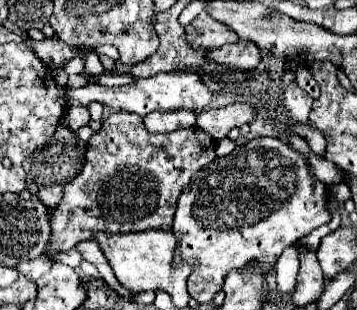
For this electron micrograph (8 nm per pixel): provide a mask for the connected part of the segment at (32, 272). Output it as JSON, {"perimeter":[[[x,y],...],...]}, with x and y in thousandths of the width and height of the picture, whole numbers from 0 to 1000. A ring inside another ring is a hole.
{"perimeter":[[[112,826],[112,832],[101,832],[101,839],[84,839],[84,845],[73,845],[73,852],[45,858],[45,871],[50,871],[62,890],[84,897],[84,903],[106,903],[106,897],[140,865],[146,845],[151,845],[151,839],[134,839],[129,826]]]}

